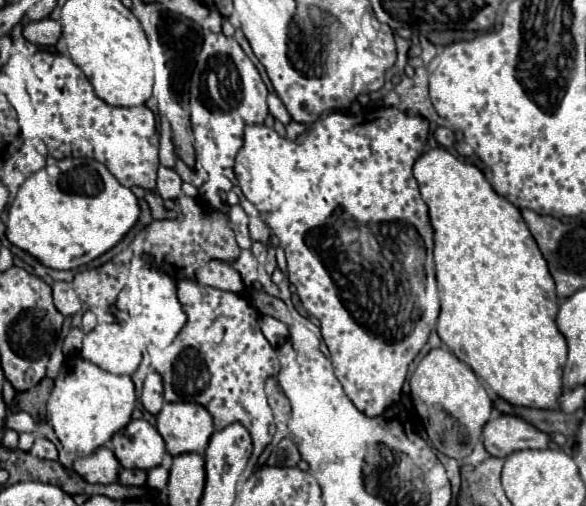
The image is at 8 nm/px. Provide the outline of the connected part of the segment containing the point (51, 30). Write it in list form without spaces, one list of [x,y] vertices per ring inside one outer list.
[[[43,19],[43,21],[27,21],[23,25],[23,37],[35,45],[47,47],[55,45],[57,39],[61,37],[61,27],[59,21],[55,19]]]

